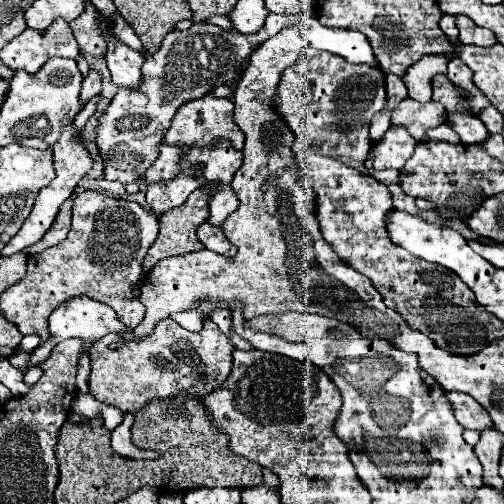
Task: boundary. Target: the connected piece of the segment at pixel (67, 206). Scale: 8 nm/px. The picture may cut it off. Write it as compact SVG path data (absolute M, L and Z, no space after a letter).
M75 194L71 198L67 198L67 202L59 208L59 214L57 214L57 220L55 224L49 228L49 232L37 242L37 244L31 244L27 246L23 252L25 254L37 254L37 252L43 252L55 244L59 244L61 240L65 240L65 236L69 234L69 228L71 228L71 210L73 210L73 200L75 200Z

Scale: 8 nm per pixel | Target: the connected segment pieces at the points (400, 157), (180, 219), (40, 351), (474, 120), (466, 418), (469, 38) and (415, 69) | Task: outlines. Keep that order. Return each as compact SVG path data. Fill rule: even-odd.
M399 126L389 128L373 148L375 170L385 170L385 168L401 170L403 164L411 158L411 152L415 152L415 144L417 140L411 140L405 128Z
M205 184L205 186L197 188L195 192L191 192L183 206L169 210L167 214L163 214L159 218L161 230L159 230L157 240L151 244L151 248L143 260L143 274L147 274L155 266L155 262L159 262L161 258L169 258L169 256L177 256L177 254L189 254L189 252L197 252L197 250L205 248L197 238L197 228L199 228L199 224L209 220L209 200L215 192L217 192L215 184Z
M81 295L69 299L66 303L57 308L51 316L49 316L49 332L51 332L51 340L45 340L43 344L39 344L33 352L31 352L31 366L41 364L41 360L47 360L49 352L63 340L63 338L83 338L83 342L87 346L91 346L93 340L103 338L109 332L125 332L127 338L133 338L133 330L131 328L123 328L123 324L119 324L119 318L115 316L115 310L103 303L97 302Z
M453 116L451 122L463 144L479 144L489 138L489 130L477 116Z
M445 392L445 396L447 396L447 400L449 400L451 408L453 408L453 414L455 414L457 422L463 428L471 428L471 430L481 432L483 428L493 426L489 414L471 396L467 396L463 392Z
M455 16L457 28L459 28L459 40L463 44L475 44L475 46L493 46L497 40L493 32L487 32L479 28L473 20L467 20L467 16Z
M423 56L423 60L407 68L403 82L409 90L409 96L419 102L429 102L431 80L433 76L439 76L439 72L445 72L447 64L449 64L449 56Z

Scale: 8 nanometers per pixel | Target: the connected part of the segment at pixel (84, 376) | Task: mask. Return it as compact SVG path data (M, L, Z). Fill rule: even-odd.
M85 352L78 362L76 385L79 387L77 388L79 394L87 394L89 392L87 380L89 380L89 352Z

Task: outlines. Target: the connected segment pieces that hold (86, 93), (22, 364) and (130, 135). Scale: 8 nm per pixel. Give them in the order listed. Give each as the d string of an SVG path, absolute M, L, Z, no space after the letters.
M91 70L89 76L83 80L83 86L81 86L81 94L79 94L79 104L85 106L93 96L97 96L101 92L101 76Z
M17 348L17 350L9 356L9 362L11 362L15 368L19 368L19 370L27 370L27 360L29 360L29 352L25 352L25 350L21 350L21 348Z
M269 14L265 26L257 34L241 34L237 30L221 30L213 24L193 24L189 30L171 30L159 52L147 56L143 64L143 84L139 90L121 88L107 110L101 114L95 128L95 144L103 158L103 174L107 180L131 184L157 158L157 144L163 140L177 108L189 100L205 96L215 86L233 80L255 46L277 34L285 26L295 26L299 16Z

